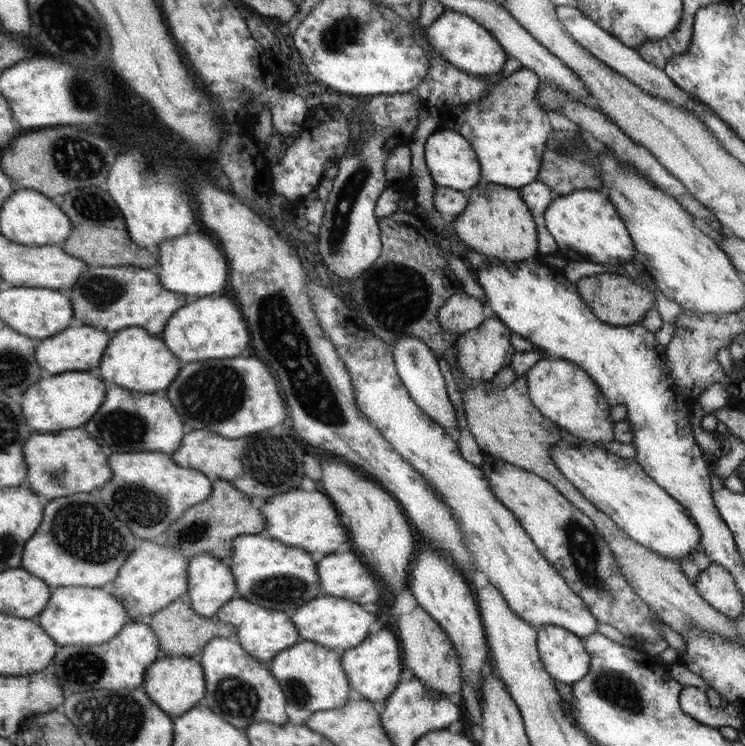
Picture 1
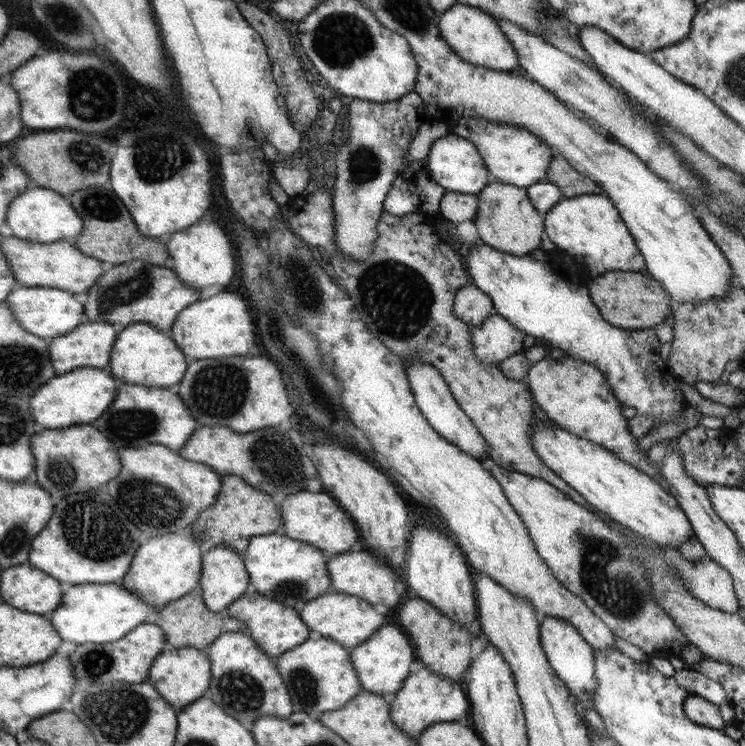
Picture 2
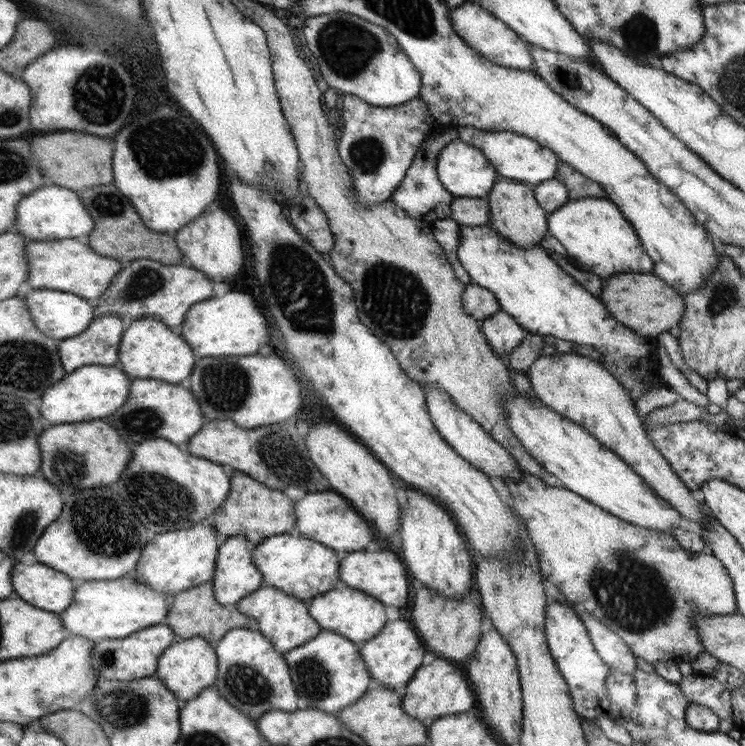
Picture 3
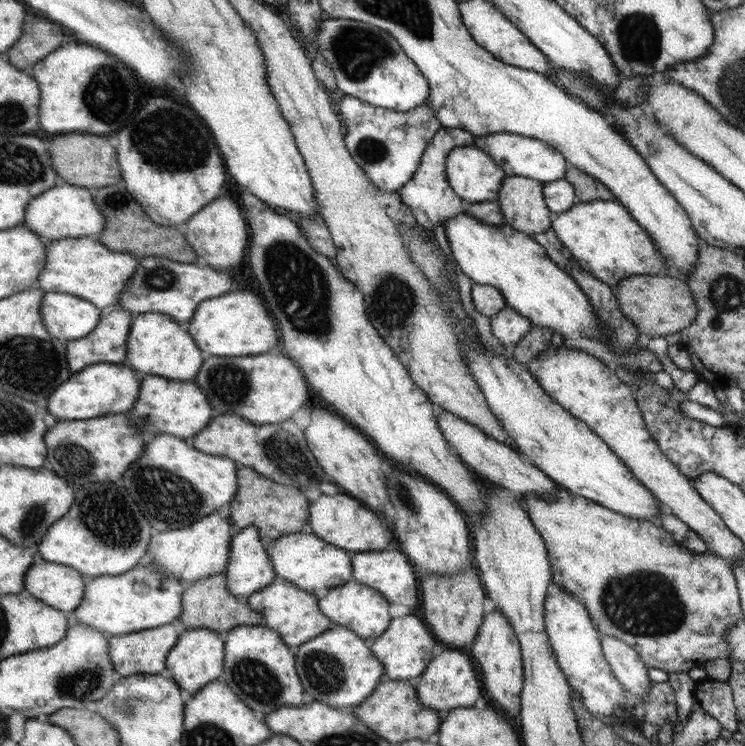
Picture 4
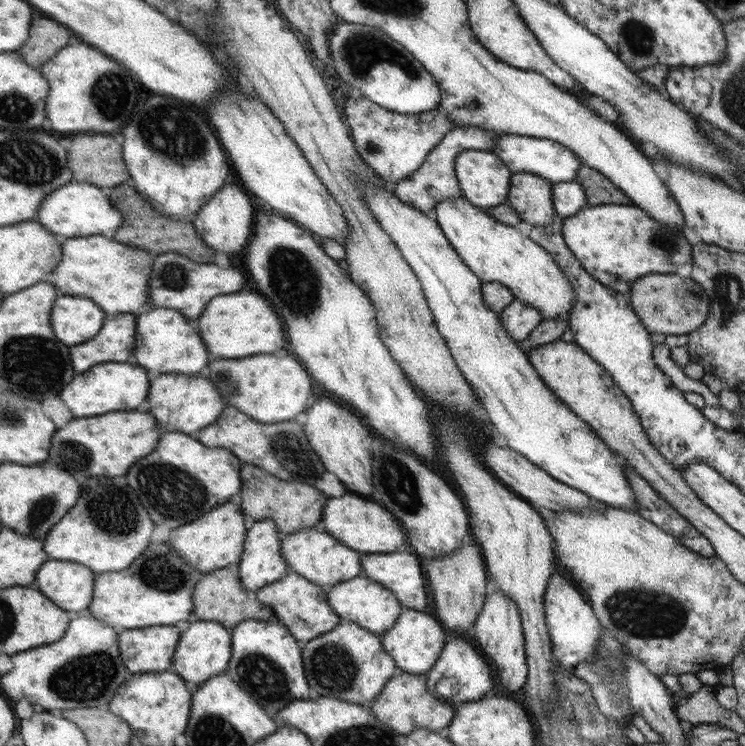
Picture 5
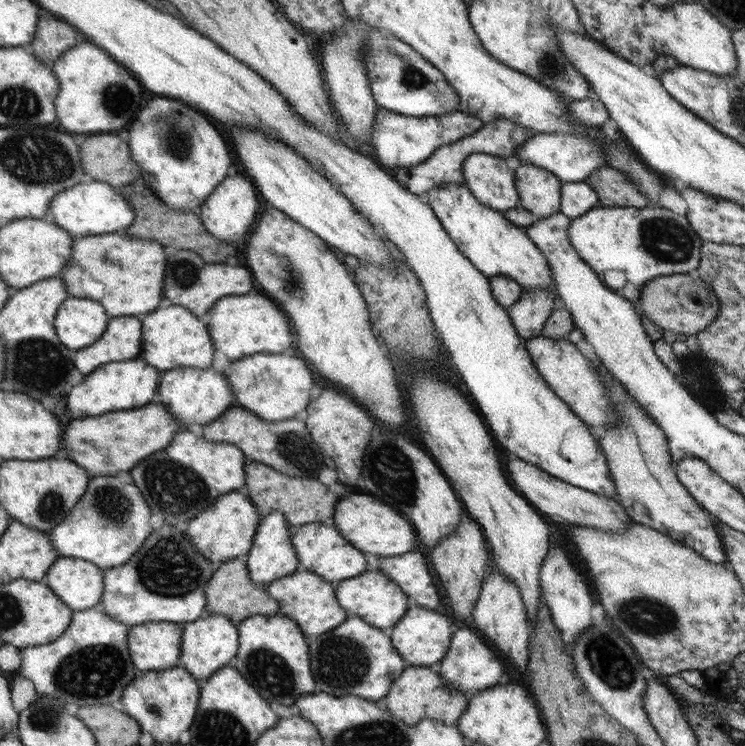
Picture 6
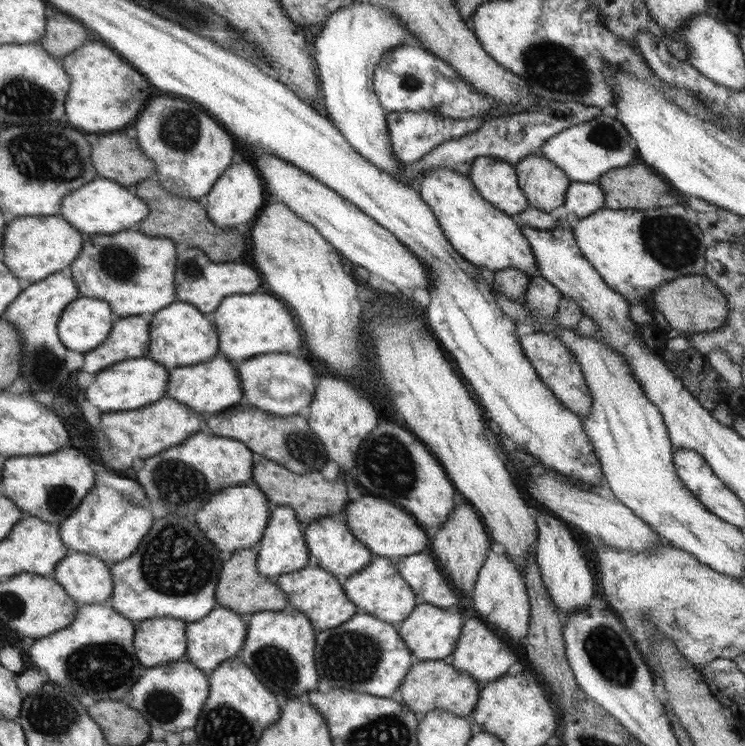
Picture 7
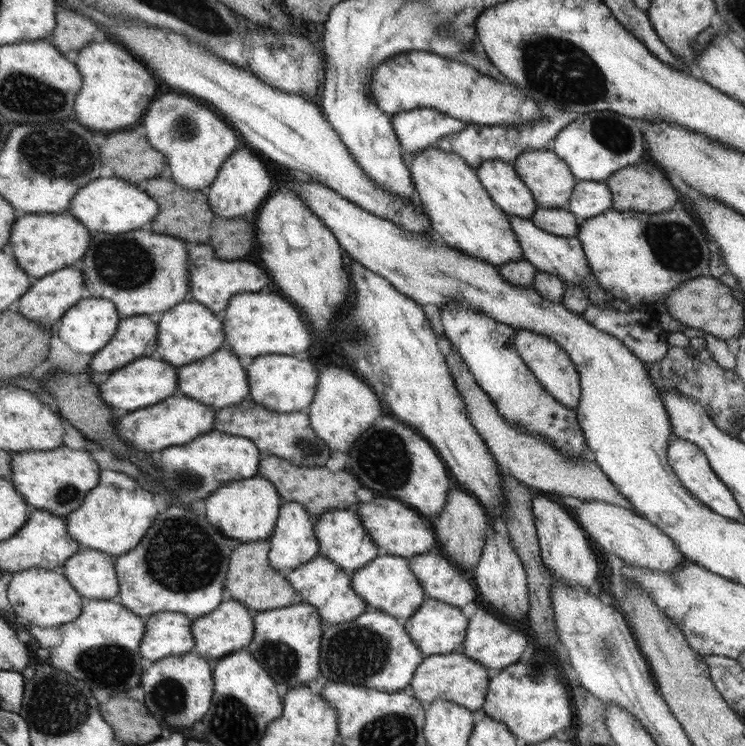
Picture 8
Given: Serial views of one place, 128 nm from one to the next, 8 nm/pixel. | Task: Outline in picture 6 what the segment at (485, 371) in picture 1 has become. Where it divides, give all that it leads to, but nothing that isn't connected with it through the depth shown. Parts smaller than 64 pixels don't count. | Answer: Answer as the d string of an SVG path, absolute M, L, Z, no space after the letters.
M554 289L528 290L514 305L509 306L508 314L517 332L528 339L541 336L544 323L559 304Z

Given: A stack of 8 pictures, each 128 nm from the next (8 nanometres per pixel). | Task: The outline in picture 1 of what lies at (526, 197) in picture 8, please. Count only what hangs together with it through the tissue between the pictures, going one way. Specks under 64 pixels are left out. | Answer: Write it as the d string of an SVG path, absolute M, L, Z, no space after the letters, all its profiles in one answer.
M449 126L433 132L428 137L425 143L424 156L426 165L430 169L430 175L438 186L467 193L476 187L482 179L481 164L477 159L477 153L471 141L466 140L466 137L463 137Z

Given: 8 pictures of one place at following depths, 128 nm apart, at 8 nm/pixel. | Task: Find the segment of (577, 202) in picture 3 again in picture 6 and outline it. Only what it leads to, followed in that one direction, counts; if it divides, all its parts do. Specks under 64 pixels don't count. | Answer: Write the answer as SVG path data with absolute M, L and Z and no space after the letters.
M598 207L585 215L572 219L568 230L574 248L582 252L594 268L598 268L601 280L616 284L623 297L637 302L642 288L656 276L688 275L700 264L700 248L704 242L689 224L686 216L658 207Z

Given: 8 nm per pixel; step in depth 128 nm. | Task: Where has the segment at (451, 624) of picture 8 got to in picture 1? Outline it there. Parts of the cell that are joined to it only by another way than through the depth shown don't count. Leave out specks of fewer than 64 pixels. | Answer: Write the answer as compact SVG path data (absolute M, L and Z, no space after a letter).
M381 626L358 647L341 652L342 663L350 680L350 687L354 696L365 698L370 702L382 705L396 690L400 683L402 661L405 660L404 652L400 652L401 642L392 631Z

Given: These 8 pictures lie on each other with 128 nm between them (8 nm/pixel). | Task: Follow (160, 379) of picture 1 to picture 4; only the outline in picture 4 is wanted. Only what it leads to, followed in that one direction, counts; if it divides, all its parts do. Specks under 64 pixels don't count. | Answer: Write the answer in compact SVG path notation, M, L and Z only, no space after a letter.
M158 312L135 314L127 340L128 356L124 364L145 375L164 376L170 380L190 380L198 374L205 354L192 333L180 328L173 317Z

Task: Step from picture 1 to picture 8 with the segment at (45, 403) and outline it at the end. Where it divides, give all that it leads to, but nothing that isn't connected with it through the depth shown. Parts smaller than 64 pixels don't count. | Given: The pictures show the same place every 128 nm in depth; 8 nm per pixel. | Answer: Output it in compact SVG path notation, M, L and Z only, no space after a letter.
M142 357L112 374L114 376L108 376L108 380L102 382L102 400L106 400L106 404L110 404L118 412L118 416L132 410L152 407L152 404L161 403L178 393L178 369L163 360Z

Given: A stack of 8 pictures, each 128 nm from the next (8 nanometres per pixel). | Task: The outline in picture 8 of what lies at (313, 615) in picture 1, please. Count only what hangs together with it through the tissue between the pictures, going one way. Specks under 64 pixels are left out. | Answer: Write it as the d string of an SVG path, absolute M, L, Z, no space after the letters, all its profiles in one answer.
M381 553L372 563L368 563L352 574L353 589L365 600L370 609L381 610L399 619L409 619L425 602L425 588L418 581L417 574L410 567L406 557Z

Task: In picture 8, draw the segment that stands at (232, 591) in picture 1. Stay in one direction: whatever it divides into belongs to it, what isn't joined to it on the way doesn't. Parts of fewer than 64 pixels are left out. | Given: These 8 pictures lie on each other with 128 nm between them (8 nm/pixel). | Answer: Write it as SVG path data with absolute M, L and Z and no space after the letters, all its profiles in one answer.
M287 502L282 504L281 516L277 522L277 528L273 535L269 537L272 551L269 554L270 563L273 568L278 568L280 572L293 570L309 563L321 552L321 542L317 536L315 528L316 517L306 510L305 505L297 502Z

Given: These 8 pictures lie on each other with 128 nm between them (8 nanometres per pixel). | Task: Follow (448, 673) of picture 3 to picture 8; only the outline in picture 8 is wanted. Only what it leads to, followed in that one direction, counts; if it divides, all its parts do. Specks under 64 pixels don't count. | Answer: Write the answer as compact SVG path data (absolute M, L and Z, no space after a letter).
M478 603L477 612L472 616L469 632L465 636L463 652L473 658L474 661L484 665L491 674L497 673L504 667L514 664L520 658L520 654L528 646L528 635L529 633L525 632L524 626L512 622L506 624L504 620L500 620L498 616L494 616L481 603Z

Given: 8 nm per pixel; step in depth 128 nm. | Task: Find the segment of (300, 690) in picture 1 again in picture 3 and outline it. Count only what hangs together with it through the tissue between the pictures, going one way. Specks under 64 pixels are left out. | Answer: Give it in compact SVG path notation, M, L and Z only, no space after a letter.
M322 629L316 638L302 647L284 653L284 661L290 669L290 678L303 707L317 708L337 714L365 695L373 685L372 673L359 644L336 632Z

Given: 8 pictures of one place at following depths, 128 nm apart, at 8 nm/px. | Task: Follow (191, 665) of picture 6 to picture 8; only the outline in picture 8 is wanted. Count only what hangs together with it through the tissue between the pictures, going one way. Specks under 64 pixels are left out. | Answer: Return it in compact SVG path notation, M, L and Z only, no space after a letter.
M228 598L221 602L216 611L193 619L192 633L195 637L196 646L192 652L201 654L202 658L216 662L248 648L253 642L255 634L253 613L240 601Z

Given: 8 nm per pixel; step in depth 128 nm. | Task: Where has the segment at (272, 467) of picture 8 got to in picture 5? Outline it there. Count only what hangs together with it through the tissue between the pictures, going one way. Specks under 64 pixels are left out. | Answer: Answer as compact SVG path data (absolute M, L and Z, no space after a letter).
M244 463L240 476L242 488L239 492L239 504L249 523L265 519L276 522L283 536L302 529L320 527L325 512L328 496L318 491L312 484L294 480L282 480L272 473L266 472L257 465Z

